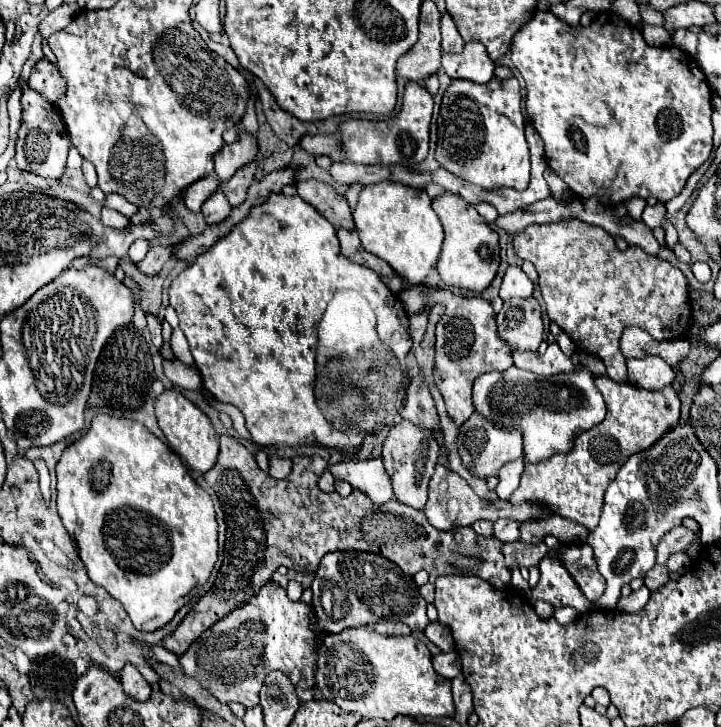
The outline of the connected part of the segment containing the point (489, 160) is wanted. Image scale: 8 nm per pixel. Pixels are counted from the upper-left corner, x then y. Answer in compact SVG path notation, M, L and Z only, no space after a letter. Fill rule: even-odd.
M493 77L483 85L455 79L443 95L437 133L437 161L449 173L483 189L527 189L529 147L525 141L525 121L521 115L521 93L515 77Z

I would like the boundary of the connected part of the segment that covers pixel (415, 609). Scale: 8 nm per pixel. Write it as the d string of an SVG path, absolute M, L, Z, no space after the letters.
M367 551L327 553L321 559L321 565L315 573L311 589L313 589L313 609L317 615L317 623L327 633L339 633L343 627L361 627L361 625L377 623L377 621L401 621L409 625L413 631L423 631L429 623L427 613L425 613L427 603L425 599L421 599L419 587L415 585L413 577L405 577L405 573L395 563L391 563L389 559L377 553L367 553Z

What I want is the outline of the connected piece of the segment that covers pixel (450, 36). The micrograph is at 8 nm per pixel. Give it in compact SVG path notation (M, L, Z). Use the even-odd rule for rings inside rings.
M445 13L441 17L441 35L443 35L443 51L447 51L447 53L461 53L463 51L465 41L461 39L449 13Z

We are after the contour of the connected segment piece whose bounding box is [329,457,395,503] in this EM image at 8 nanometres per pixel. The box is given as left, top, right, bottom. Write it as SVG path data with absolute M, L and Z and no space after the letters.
M381 457L371 461L347 459L337 465L331 465L329 471L335 479L343 479L351 483L351 487L363 489L375 503L387 503L395 499L390 477L385 471Z

